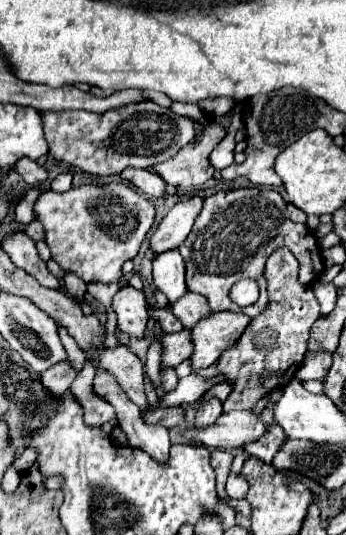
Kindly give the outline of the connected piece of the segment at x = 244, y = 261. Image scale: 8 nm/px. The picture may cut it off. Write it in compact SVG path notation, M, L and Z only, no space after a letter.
M256 187L218 191L204 201L204 209L198 215L196 225L178 247L186 261L188 291L206 295L212 311L238 311L240 307L230 299L230 289L240 279L254 279L258 281L260 297L254 305L242 307L242 311L256 317L268 309L268 293L262 271L266 259L278 247L288 247L296 255L302 285L310 285L322 275L324 263L318 239L306 225L290 221L286 201L278 191Z

